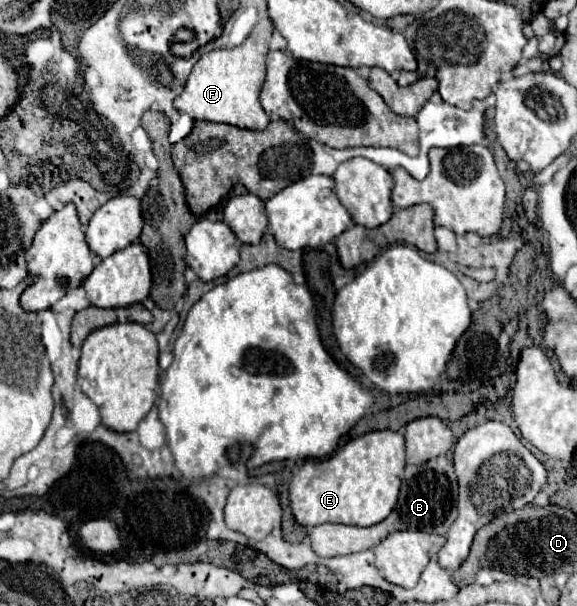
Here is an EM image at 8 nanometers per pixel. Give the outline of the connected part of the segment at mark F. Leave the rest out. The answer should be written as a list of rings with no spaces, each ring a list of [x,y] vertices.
[[[259,21],[251,35],[233,49],[222,49],[222,39],[212,40],[201,47],[201,59],[193,67],[189,81],[183,93],[175,99],[175,107],[181,113],[191,115],[193,119],[211,121],[211,123],[227,123],[241,129],[265,129],[269,125],[269,115],[263,111],[259,103],[259,91],[265,81],[265,57],[269,51],[269,39],[273,33],[273,21]]]

